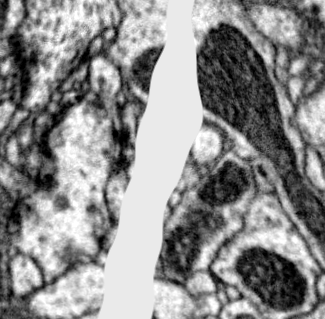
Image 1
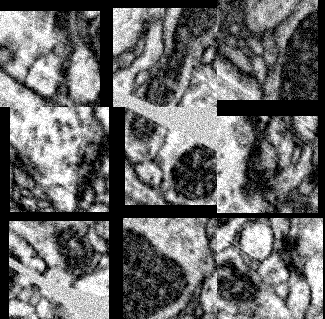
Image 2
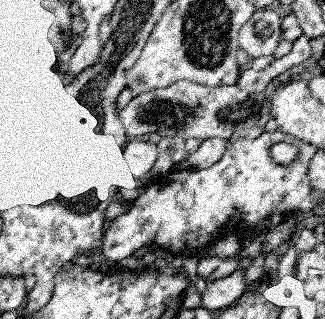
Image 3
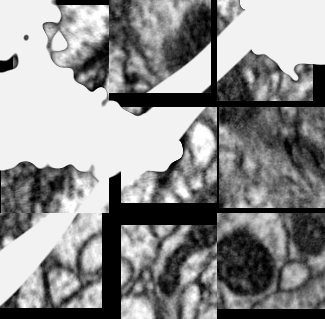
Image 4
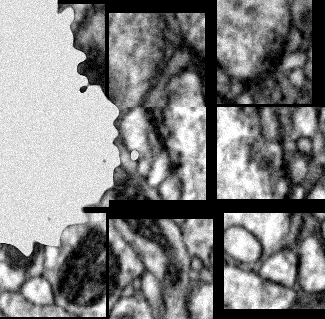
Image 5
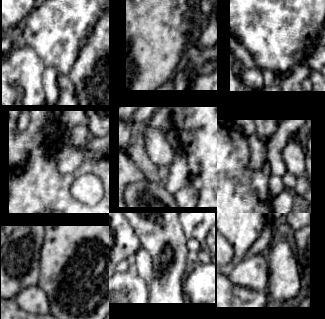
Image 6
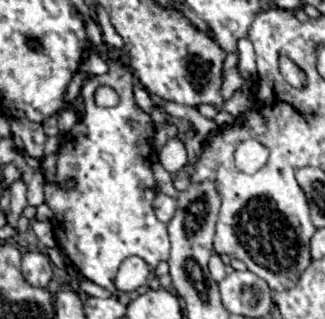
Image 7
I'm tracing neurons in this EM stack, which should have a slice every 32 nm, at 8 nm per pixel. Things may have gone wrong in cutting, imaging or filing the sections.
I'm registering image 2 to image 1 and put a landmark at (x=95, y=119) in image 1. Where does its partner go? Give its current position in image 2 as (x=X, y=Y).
(x=316, y=228)

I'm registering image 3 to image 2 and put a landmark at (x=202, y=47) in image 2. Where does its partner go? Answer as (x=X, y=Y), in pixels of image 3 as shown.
(x=117, y=92)

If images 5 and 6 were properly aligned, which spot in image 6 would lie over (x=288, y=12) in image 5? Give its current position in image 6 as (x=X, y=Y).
(x=324, y=7)

